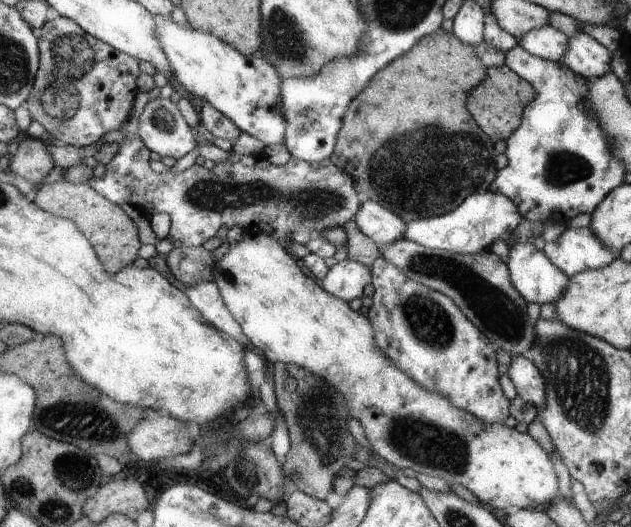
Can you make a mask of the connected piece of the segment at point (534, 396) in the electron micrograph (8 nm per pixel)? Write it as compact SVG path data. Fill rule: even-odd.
M523 354L512 357L507 373L520 398L532 403L537 409L546 400L546 388L542 375L535 364Z

